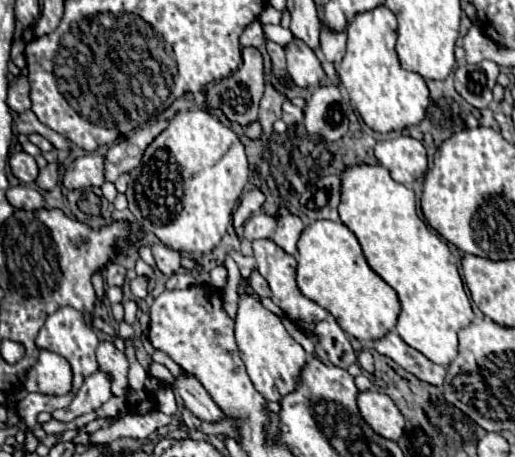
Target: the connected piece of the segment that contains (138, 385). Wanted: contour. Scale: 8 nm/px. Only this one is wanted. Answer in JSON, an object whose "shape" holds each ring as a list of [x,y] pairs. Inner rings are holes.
{"shape":[[[126,341],[128,349],[126,349],[126,357],[128,357],[128,363],[130,363],[130,369],[128,369],[128,383],[130,387],[136,391],[136,393],[144,393],[144,381],[148,379],[148,373],[146,369],[138,363],[136,355],[134,355],[134,347],[130,345],[130,341]]]}

